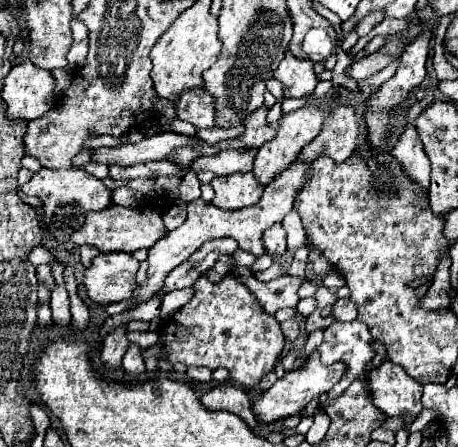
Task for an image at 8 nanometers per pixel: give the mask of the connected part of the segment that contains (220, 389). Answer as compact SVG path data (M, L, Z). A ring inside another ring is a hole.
M218 383L210 391L202 395L202 405L212 411L230 411L238 415L250 429L258 425L252 409L250 409L250 399L244 391L236 385L230 383Z

